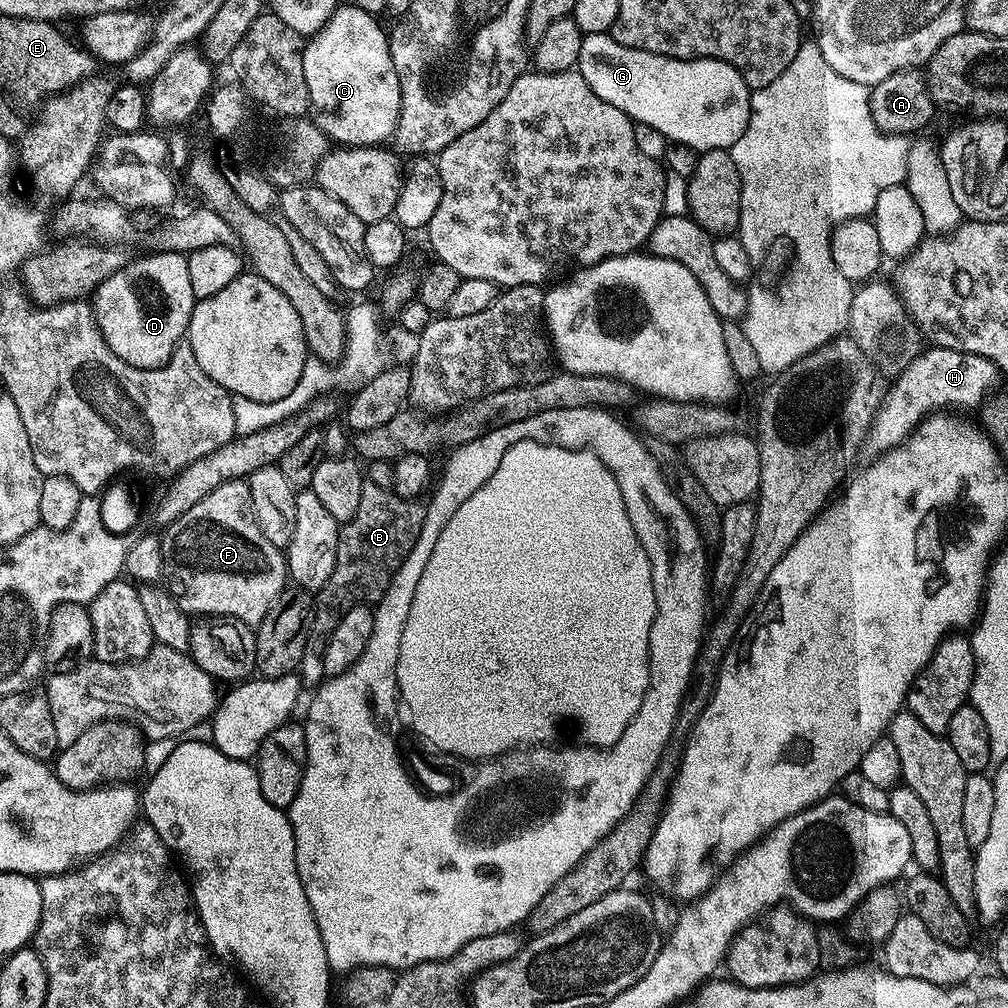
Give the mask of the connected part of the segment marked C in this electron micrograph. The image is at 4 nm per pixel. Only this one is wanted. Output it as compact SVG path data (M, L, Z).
M350 2L345 3L345 8L344 5L337 7L327 22L320 27L320 31L311 37L304 45L302 70L306 70L306 86L308 87L308 102L311 111L314 113L316 125L323 130L324 135L340 146L351 146L353 148L380 146L385 142L391 141L392 135L396 132L396 123L400 117L400 73L394 70L394 62L392 61L392 55L388 49L389 33L387 31L383 32L383 30L380 29L379 22L376 20L379 19L377 19L373 13L362 10L361 8L356 8Z

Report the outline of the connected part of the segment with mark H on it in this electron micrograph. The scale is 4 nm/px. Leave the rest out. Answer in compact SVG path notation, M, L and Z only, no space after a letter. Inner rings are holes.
M928 346L914 358L914 362L899 369L897 376L900 377L893 382L892 389L887 389L876 420L872 423L870 440L880 450L900 444L920 425L925 416L937 410L946 410L949 409L946 407L952 405L958 407L955 408L958 410L972 408L975 404L976 407L983 405L997 383L998 369L994 362L978 354Z

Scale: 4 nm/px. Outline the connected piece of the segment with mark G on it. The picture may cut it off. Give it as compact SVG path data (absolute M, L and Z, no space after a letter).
M607 32L587 34L582 42L578 70L582 78L610 106L618 106L636 124L654 126L664 135L665 141L685 144L697 152L709 152L715 148L731 149L748 125L752 113L750 89L744 73L721 60L680 60L676 56L659 56L646 50L634 50L614 42Z

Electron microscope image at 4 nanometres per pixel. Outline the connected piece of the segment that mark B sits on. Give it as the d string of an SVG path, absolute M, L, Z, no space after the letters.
M365 482L362 486L358 514L346 521L340 530L334 574L330 574L330 582L326 582L326 586L314 596L311 635L298 669L298 675L305 685L316 686L325 679L322 642L328 639L334 626L338 626L342 613L356 604L374 606L382 594L386 594L390 578L394 578L398 566L402 566L422 530L425 505L420 502L416 498L400 496L391 487L371 482Z

